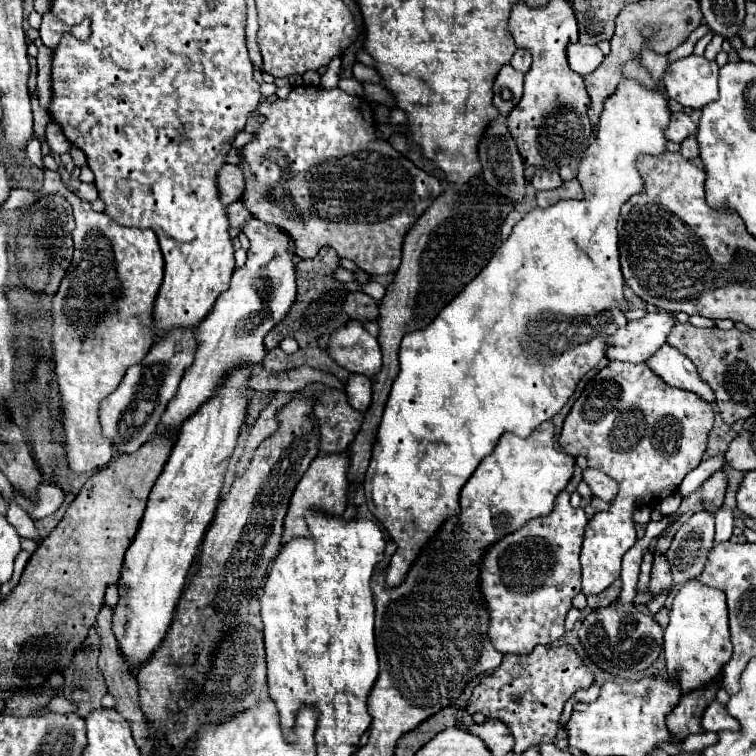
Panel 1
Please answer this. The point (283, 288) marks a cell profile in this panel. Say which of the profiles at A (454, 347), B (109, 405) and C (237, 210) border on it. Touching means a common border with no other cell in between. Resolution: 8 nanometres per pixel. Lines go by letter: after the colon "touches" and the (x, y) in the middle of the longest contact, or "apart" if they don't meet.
A: apart
B: touches (179, 381)
C: touches (244, 222)

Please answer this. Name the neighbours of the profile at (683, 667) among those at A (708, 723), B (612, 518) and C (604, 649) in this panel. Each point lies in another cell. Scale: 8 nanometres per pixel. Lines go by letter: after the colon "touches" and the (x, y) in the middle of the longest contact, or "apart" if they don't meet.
A: apart
B: apart
C: touches (663, 639)

